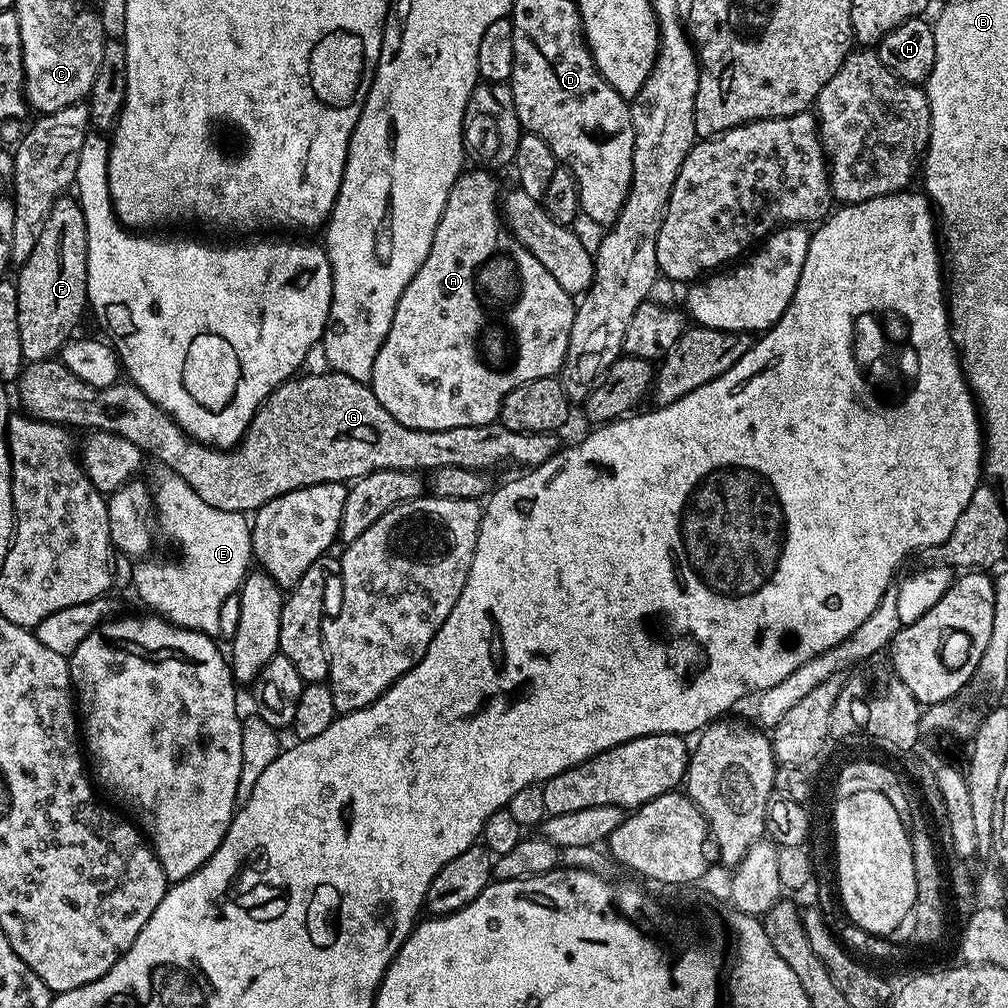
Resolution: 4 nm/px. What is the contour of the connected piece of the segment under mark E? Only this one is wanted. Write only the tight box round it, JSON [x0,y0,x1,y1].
[132,471,253,637]

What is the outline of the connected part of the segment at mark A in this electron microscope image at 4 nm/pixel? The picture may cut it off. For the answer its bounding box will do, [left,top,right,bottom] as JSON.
[370,170,576,430]

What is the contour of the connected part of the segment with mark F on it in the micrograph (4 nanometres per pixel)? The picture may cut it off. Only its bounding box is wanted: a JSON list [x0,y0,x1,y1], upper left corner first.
[14,194,89,362]

